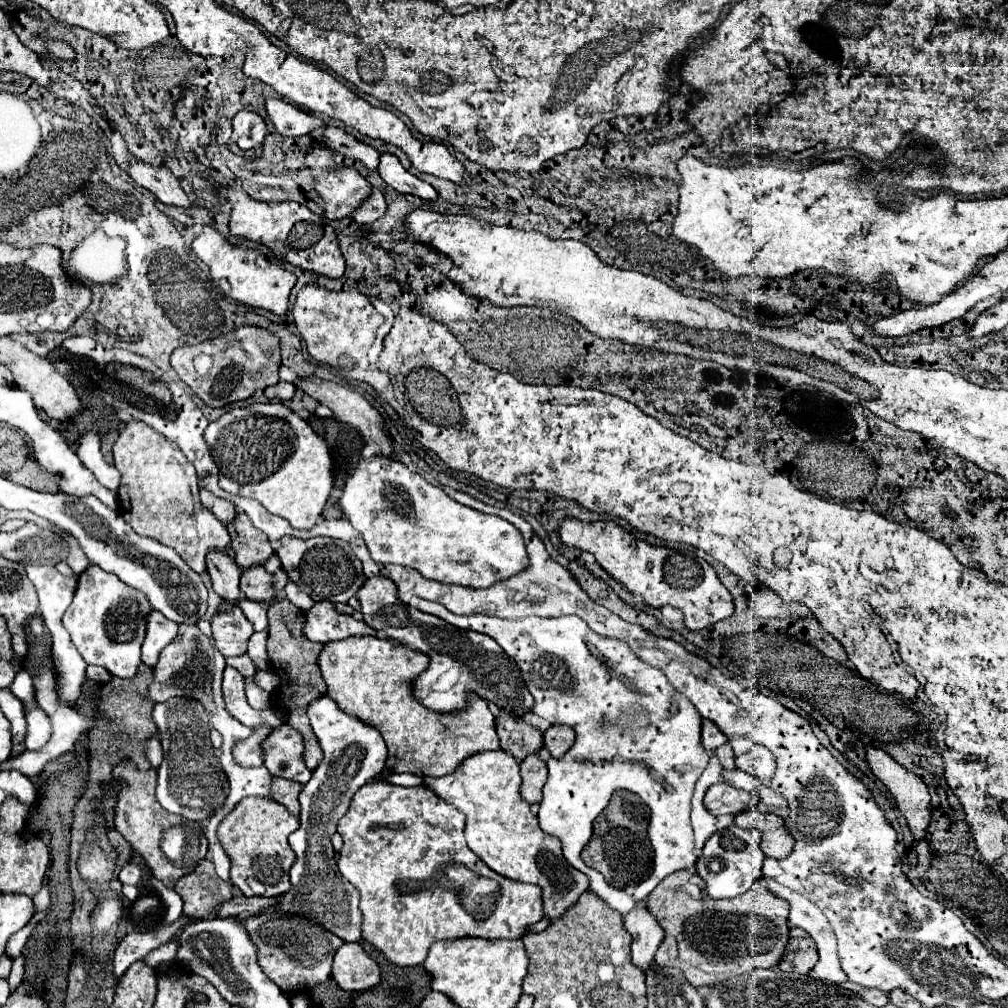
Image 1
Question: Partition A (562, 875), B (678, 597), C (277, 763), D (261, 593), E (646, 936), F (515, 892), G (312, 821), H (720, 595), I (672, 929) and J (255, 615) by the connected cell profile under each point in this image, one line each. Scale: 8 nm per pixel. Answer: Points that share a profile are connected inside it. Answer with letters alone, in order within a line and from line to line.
A
B H
C
D
E
F
G
I
J

